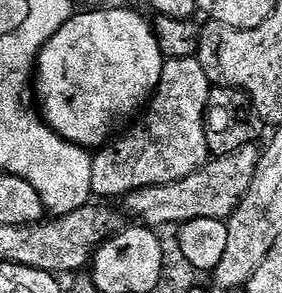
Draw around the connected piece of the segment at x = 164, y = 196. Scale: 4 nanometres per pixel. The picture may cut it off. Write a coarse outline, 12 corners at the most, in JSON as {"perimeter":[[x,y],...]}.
{"perimeter":[[257,144],[124,197],[152,229],[228,221],[261,161]]}

